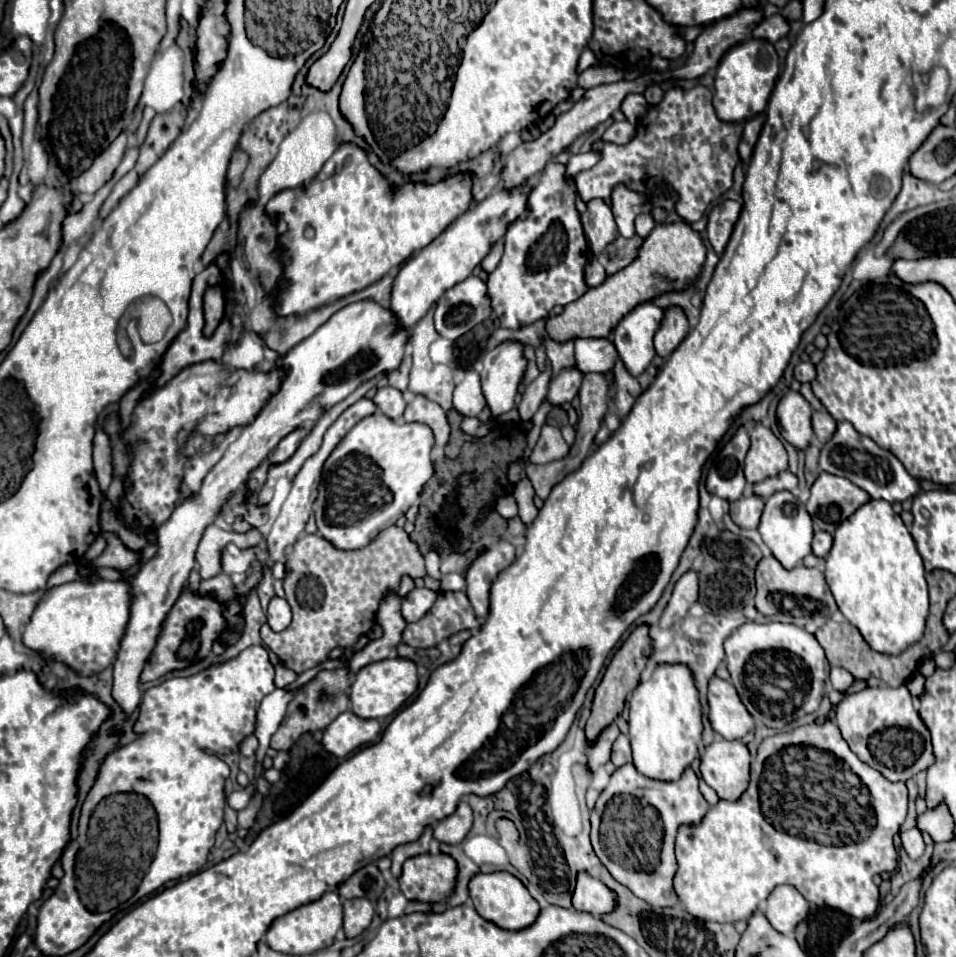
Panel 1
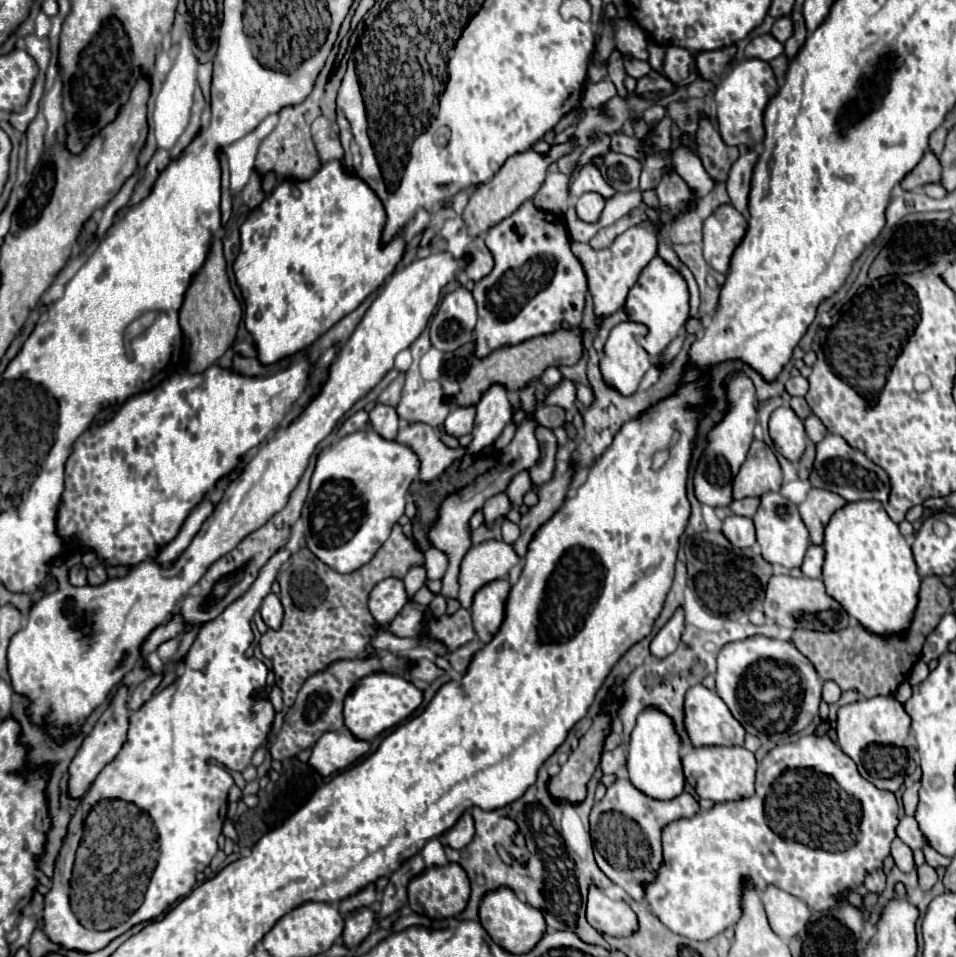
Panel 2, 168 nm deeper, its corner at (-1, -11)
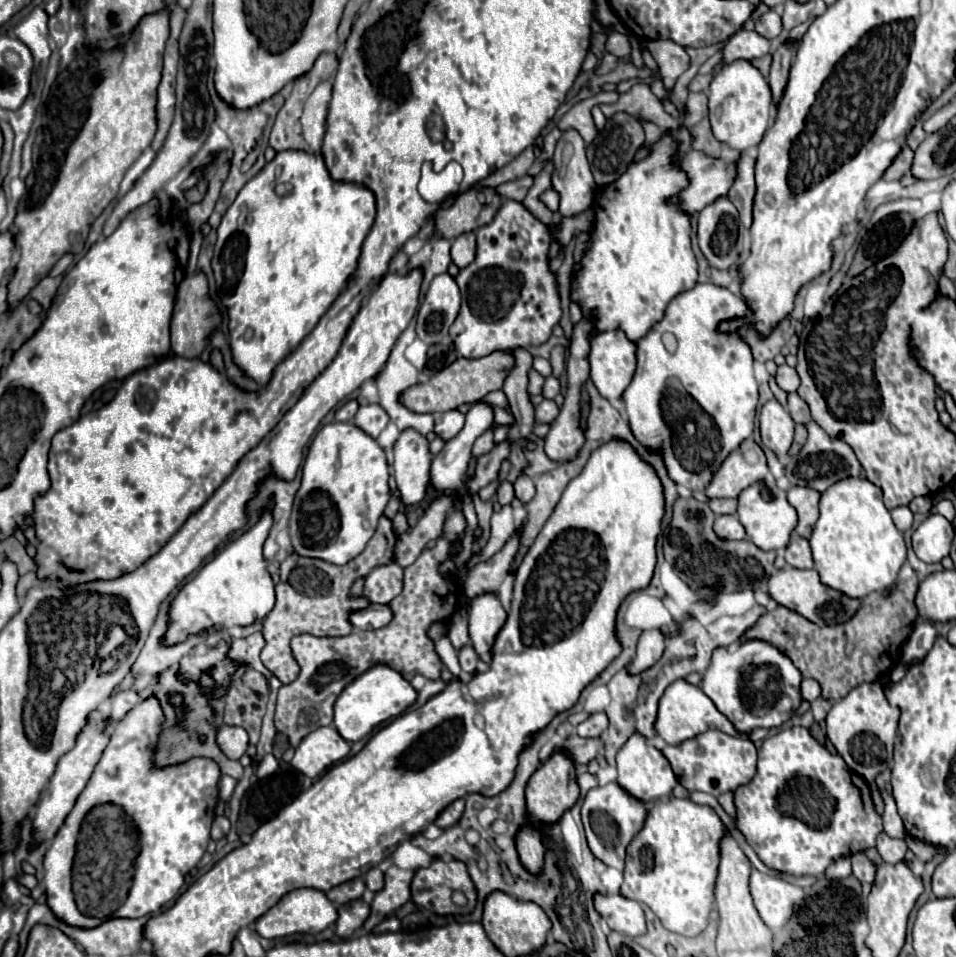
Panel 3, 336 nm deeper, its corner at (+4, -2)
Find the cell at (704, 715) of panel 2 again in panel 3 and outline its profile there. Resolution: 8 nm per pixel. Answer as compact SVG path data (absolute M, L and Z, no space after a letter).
M683 678L673 682L665 690L665 694L659 702L659 714L657 714L655 728L667 744L681 744L689 738L695 738L697 734L703 734L703 732L711 730L711 728L721 730L721 732L725 732L729 736L735 736L735 738L743 736L743 734L739 734L739 730L735 730L735 726L729 722L729 718L725 714L719 714L717 706L711 702L711 698L707 698L707 694L703 694L703 690L699 686L689 684Z

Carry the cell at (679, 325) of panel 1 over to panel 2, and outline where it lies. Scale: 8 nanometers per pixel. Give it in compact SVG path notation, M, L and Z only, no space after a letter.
M656 255L640 271L636 285L628 291L624 313L628 315L628 321L648 327L648 335L644 337L644 349L652 357L660 355L668 347L668 343L680 333L680 329L684 327L690 315L690 293L688 293L686 279L672 265L668 265L660 255Z

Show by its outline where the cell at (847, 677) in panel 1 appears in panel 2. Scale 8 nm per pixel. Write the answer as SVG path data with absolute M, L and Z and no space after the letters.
M826 681L822 685L822 701L826 703L836 703L840 699L840 687L836 687L836 683Z

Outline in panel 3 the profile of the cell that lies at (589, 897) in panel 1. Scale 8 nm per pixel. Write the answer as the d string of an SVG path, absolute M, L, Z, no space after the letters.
M595 894L593 906L607 920L611 930L627 936L645 932L645 916L639 902L623 898L621 894Z

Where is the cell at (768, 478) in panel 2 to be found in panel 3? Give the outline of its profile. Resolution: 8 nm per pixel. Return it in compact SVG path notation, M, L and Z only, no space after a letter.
M747 438L747 442L731 452L729 458L715 472L711 484L707 486L707 496L737 498L747 486L763 480L767 472L767 458L761 446L753 438Z

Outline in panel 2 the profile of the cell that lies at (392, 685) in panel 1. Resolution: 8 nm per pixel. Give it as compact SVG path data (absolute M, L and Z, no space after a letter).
M372 673L356 683L344 701L344 725L346 729L362 741L370 741L382 731L408 719L422 703L422 691L400 675Z

